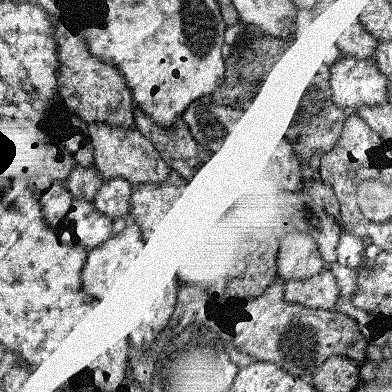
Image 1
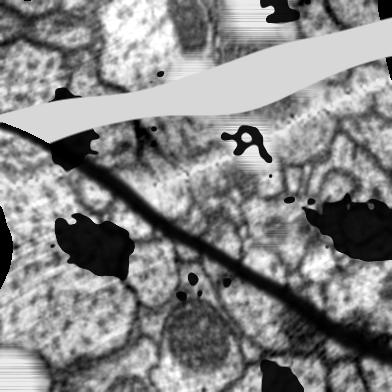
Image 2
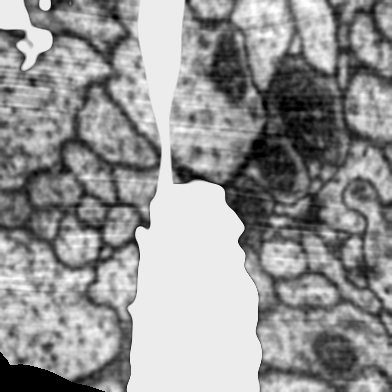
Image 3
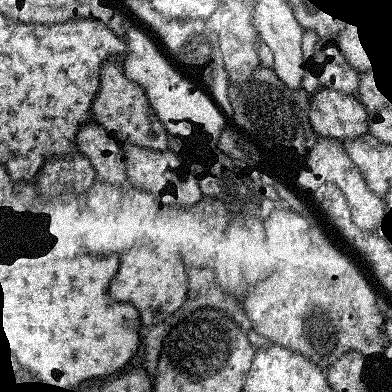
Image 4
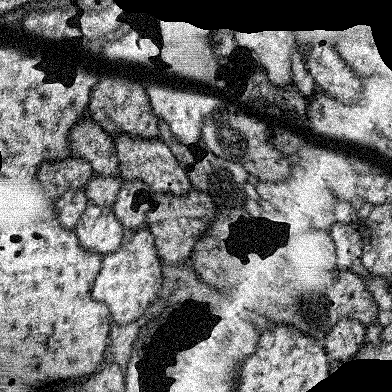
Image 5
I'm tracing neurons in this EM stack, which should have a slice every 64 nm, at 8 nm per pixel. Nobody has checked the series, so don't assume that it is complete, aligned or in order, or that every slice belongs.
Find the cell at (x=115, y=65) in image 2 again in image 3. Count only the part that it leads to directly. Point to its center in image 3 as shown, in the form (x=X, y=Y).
(x=196, y=86)

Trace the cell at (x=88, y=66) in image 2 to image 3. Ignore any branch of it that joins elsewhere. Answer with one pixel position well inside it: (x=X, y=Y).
(x=104, y=129)

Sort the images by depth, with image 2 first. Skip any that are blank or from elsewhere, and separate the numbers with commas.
2, 1, 5, 4, 3

